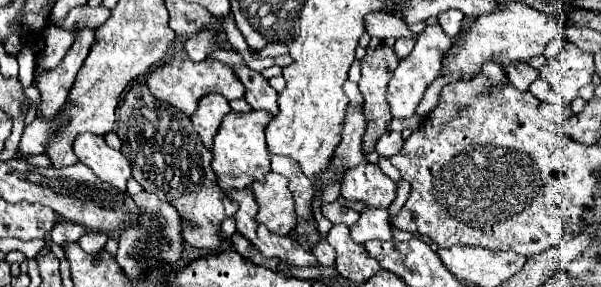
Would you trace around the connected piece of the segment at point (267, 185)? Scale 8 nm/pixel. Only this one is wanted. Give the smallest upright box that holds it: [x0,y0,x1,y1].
[250,172,298,236]

